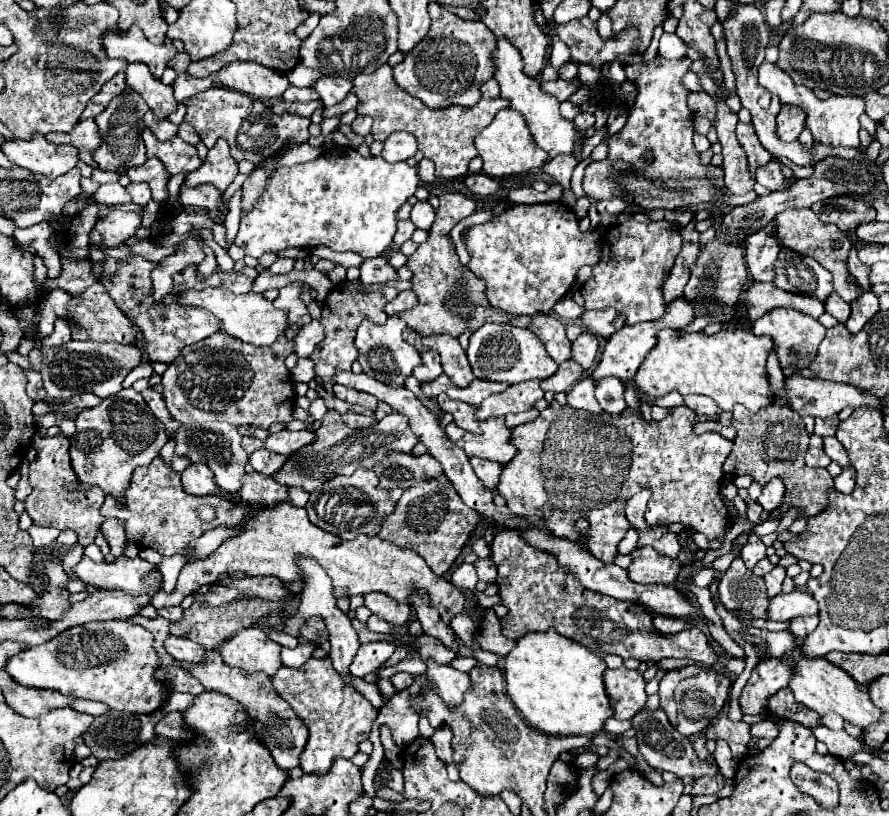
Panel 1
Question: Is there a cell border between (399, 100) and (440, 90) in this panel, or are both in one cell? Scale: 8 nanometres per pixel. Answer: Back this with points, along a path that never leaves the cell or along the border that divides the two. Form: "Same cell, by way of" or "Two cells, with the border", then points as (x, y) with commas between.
Two cells, with the border (393, 69), (397, 85), (409, 93), (409, 95), (420, 99), (430, 108), (442, 109), (453, 105), (472, 107), (479, 99)

